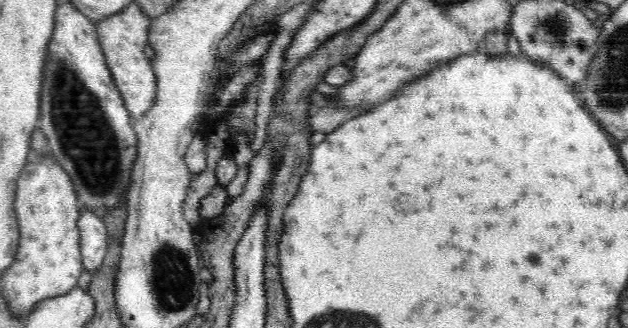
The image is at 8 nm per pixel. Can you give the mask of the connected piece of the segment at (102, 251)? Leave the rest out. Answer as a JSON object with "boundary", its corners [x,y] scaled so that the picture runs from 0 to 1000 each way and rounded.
{"boundary":[[[134,631],[126,646],[123,689],[127,707],[131,817],[148,838],[167,793],[172,707],[161,659]]]}

